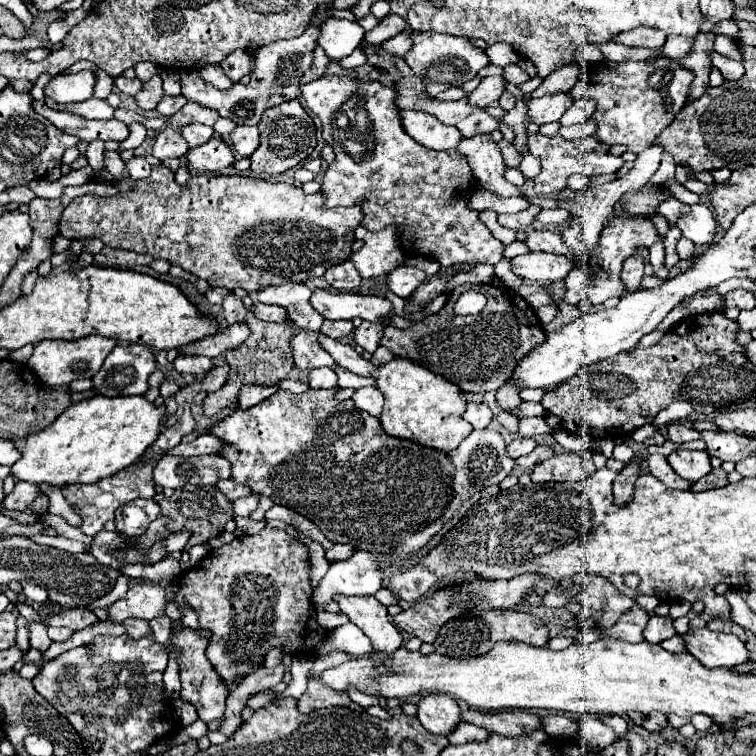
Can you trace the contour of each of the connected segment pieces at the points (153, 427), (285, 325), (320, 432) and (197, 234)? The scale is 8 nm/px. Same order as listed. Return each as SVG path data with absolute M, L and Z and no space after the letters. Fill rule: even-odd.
M95 395L79 401L77 405L65 409L41 433L13 441L21 451L21 459L11 467L11 473L19 481L37 485L49 483L65 487L73 483L95 483L133 465L147 447L155 443L159 437L161 415L163 409L141 395Z
M237 295L225 297L223 313L225 313L227 325L231 325L231 323L247 323L251 335L239 347L227 351L225 363L229 367L229 375L227 375L225 385L219 391L209 393L207 399L203 401L203 413L207 417L215 417L217 413L227 409L229 405L235 405L237 397L239 397L239 387L243 387L243 385L279 385L281 381L285 381L291 375L294 366L291 355L292 349L289 345L293 335L295 335L293 333L293 327L295 327L293 321L283 321L283 323L261 321L243 305L243 301Z
M339 387L307 389L295 395L279 389L263 403L225 417L211 433L229 443L221 455L231 461L233 479L305 515L333 543L349 543L371 553L389 553L397 547L399 539L419 531L419 527L427 527L427 523L435 523L443 515L453 495L451 475L455 475L455 467L451 467L451 455L419 447L419 443L409 443L409 439L391 439L381 429L379 419L359 411L353 399L335 399L337 391Z
M165 165L151 169L151 175L133 181L123 179L119 195L97 197L85 195L65 207L61 215L61 235L67 239L95 237L111 249L127 249L135 253L149 253L155 259L167 259L171 265L179 265L185 271L205 279L211 287L227 287L229 291L241 287L245 291L257 291L265 285L283 285L287 281L307 281L323 277L327 267L333 267L353 253L355 229L361 225L363 211L359 203L351 207L325 207L325 195L321 191L305 195L303 189L289 183L269 183L265 179L251 177L225 177L225 175L193 175L185 187L175 183L175 175Z

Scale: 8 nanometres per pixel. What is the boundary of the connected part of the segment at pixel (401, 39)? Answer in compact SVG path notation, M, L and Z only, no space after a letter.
M399 33L399 35L395 35L395 37L387 39L387 41L383 41L381 45L385 47L387 53L397 55L397 57L403 57L403 55L411 49L411 39L409 39L407 33Z

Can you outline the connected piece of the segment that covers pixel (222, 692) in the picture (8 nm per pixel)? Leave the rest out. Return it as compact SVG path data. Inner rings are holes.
M183 627L183 633L177 633L173 639L173 651L181 651L179 655L179 677L181 677L181 701L191 703L197 713L199 719L203 719L205 723L213 721L213 719L221 719L225 715L225 699L227 699L227 687L219 681L219 675L213 671L213 665L209 663L209 659L205 657L205 647L207 647L207 639L199 637L197 633L193 633L193 629Z

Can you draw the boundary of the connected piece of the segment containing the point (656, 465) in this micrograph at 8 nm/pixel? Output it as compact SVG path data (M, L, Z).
M661 453L649 455L649 457L647 457L647 465L649 465L651 473L653 473L659 481L663 481L669 489L681 489L681 491L687 491L687 489L689 489L691 483L689 483L687 479L679 477L679 475L671 469L671 465L667 463L667 459L665 459Z

